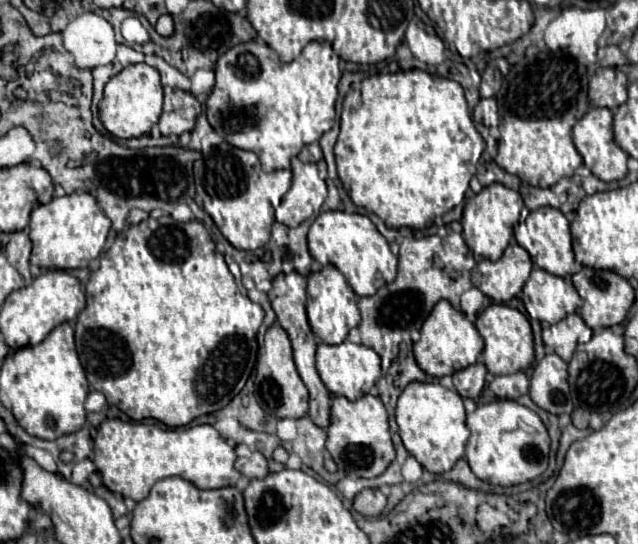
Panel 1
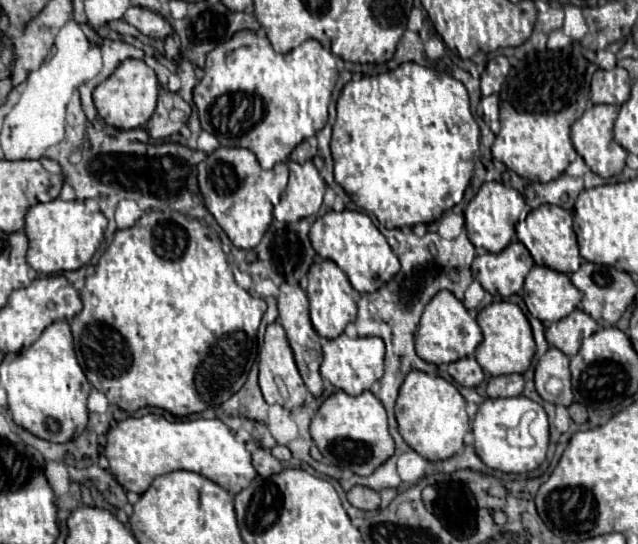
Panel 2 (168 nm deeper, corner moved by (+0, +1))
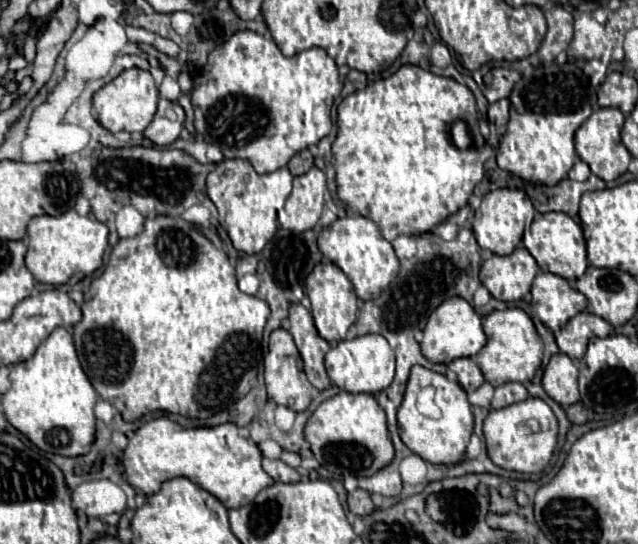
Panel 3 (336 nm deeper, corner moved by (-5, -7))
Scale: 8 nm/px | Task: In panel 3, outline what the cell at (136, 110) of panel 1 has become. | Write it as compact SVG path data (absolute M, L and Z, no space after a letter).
M130 68L124 70L120 76L116 76L112 82L102 86L94 94L94 112L98 116L98 122L110 130L110 132L144 132L148 122L152 122L158 106L158 88L154 84L154 78L148 70Z

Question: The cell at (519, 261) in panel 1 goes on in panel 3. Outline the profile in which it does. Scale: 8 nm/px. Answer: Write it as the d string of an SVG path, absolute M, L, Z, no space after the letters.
M518 246L508 256L494 254L488 260L484 260L480 268L480 282L488 288L492 298L516 302L530 292L536 274L536 260L524 246Z

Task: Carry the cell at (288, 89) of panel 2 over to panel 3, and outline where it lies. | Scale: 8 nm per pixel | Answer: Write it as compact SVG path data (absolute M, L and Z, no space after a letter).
M242 30L222 46L216 46L216 50L212 50L208 56L206 66L194 78L194 126L204 142L220 148L224 158L244 158L258 174L270 174L286 166L296 152L318 144L320 138L330 132L330 108L340 90L342 84L338 78L336 62L326 54L326 50L310 48L292 58L286 58L274 40L268 40L250 30Z

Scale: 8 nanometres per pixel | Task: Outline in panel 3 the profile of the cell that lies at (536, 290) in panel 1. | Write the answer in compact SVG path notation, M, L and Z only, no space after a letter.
M538 272L532 284L532 314L535 328L540 328L540 320L546 328L558 330L572 316L586 308L586 298L576 288L570 286L566 278L550 272Z

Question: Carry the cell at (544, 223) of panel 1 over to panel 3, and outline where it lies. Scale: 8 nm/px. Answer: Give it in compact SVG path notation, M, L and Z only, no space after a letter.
M548 212L548 214L542 214L538 220L534 220L530 228L524 232L523 244L538 260L538 266L544 272L552 272L566 280L576 280L588 268L586 242L582 236L582 228L564 212Z

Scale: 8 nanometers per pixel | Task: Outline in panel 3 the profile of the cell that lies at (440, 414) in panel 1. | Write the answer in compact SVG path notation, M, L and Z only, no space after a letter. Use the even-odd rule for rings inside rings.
M414 366L410 372L408 388L404 394L404 402L398 410L398 426L400 426L400 438L402 442L420 458L424 458L430 464L456 464L462 460L464 450L470 442L474 420L472 420L472 408L466 398L466 392L460 388L460 384L450 382L446 376L426 370L422 366ZM422 388L436 388L436 406L440 408L438 418L430 418L422 414L416 406L418 394Z

